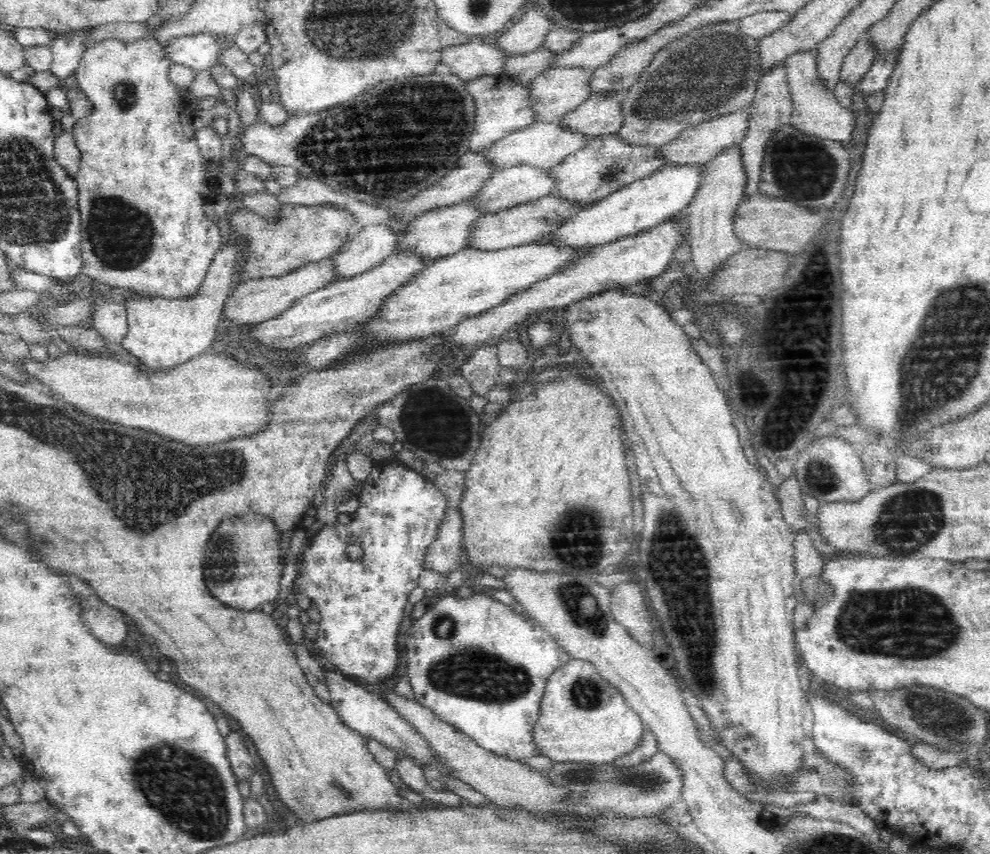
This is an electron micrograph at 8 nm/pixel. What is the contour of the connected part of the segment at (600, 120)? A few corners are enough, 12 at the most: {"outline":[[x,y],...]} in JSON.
{"outline":[[588,96],[558,120],[586,140],[615,134],[620,100]]}

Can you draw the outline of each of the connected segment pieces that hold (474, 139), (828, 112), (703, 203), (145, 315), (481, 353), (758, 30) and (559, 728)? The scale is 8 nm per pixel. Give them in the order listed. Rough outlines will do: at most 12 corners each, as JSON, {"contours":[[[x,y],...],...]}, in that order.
{"contours":[[[508,75],[466,82],[470,151],[534,123],[529,90]],[[816,52],[784,61],[800,132],[846,145],[854,115],[818,76]],[[740,142],[706,162],[683,209],[707,277],[742,247],[730,221],[749,181]],[[238,249],[188,298],[130,294],[124,352],[166,370],[209,352]],[[486,345],[462,364],[473,394],[484,397],[501,367],[497,347]],[[756,11],[735,22],[740,33],[758,39],[792,18],[785,11]],[[590,661],[547,678],[531,740],[554,762],[610,764],[638,713]]]}

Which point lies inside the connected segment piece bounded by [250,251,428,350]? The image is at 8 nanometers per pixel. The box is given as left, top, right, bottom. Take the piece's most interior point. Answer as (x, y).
(345, 302)

